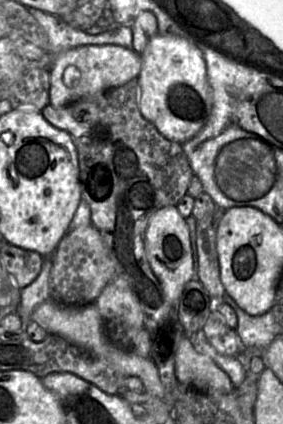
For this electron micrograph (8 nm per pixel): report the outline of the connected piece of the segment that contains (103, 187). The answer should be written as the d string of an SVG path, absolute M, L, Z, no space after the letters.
M134 78L127 82L126 84L107 90L100 95L80 100L64 107L53 107L48 105L44 107L40 113L53 127L67 132L75 145L78 157L78 167L79 167L79 183L81 189L81 200L85 201L91 212L91 224L99 231L104 244L107 248L109 258L113 265L114 278L123 278L128 281L131 286L132 291L134 292L139 305L143 313L143 321L145 328L147 329L150 337L150 355L149 358L154 362L158 369L159 377L164 388L164 397L163 400L170 405L174 405L177 400L178 395L178 381L175 375L175 354L179 340L185 334L183 327L178 319L178 309L172 307L169 300L167 299L162 286L159 280L154 275L145 253L145 232L148 226L148 223L153 216L153 214L159 209L166 206L176 206L178 202L182 199L187 193L187 189L190 183L192 176L194 175L186 154L184 153L181 144L173 142L166 137L164 137L158 129L148 120L146 120L140 110L138 104L139 98L139 82L137 78Z

